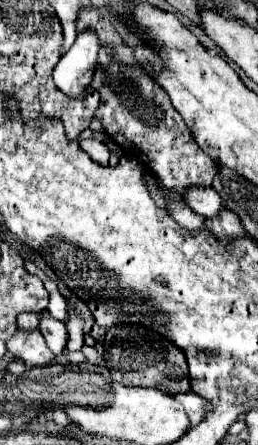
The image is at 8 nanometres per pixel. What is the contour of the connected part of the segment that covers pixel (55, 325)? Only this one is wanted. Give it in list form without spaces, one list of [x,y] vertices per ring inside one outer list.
[[[44,310],[42,318],[40,318],[40,332],[42,332],[42,336],[46,338],[46,344],[48,344],[48,348],[50,348],[54,354],[64,352],[66,342],[68,342],[66,326],[64,326],[60,320],[52,318],[52,316],[48,314],[48,310]]]

